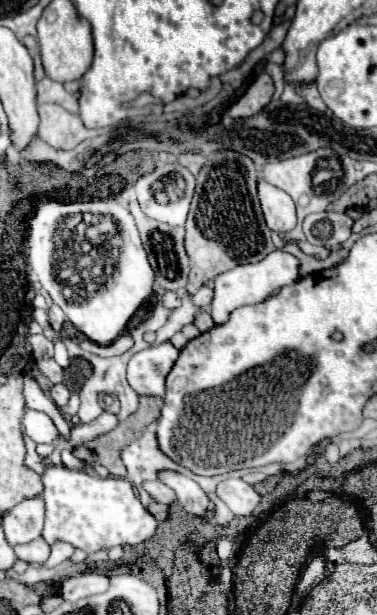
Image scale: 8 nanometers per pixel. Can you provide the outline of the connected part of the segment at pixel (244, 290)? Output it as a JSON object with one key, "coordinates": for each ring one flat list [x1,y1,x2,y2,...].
{"coordinates":[[276,249,270,255,266,255,266,259,258,261,258,263,248,263,248,265,238,265,230,271,224,271,222,275,218,275,214,279,214,299,212,299,212,319,220,325,226,323,230,313,238,307,244,305,254,305,254,303,262,303,266,297,270,297,274,291,282,289,284,285,294,285,300,279,300,261,284,251,284,249]]}

